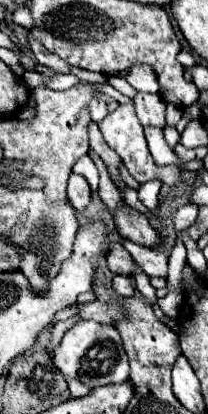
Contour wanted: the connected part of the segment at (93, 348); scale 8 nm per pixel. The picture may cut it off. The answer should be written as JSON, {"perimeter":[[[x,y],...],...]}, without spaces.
{"perimeter":[[[81,320],[65,332],[53,350],[53,366],[67,378],[77,378],[89,388],[105,384],[123,384],[129,380],[129,360],[121,344],[121,336],[113,326],[95,320]]]}

